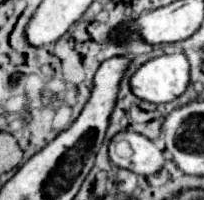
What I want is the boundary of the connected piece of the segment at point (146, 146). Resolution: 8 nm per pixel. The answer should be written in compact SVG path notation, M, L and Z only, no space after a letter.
M123 131L113 137L109 143L109 157L113 165L137 175L157 173L165 165L163 151L159 151L153 141L133 131Z

